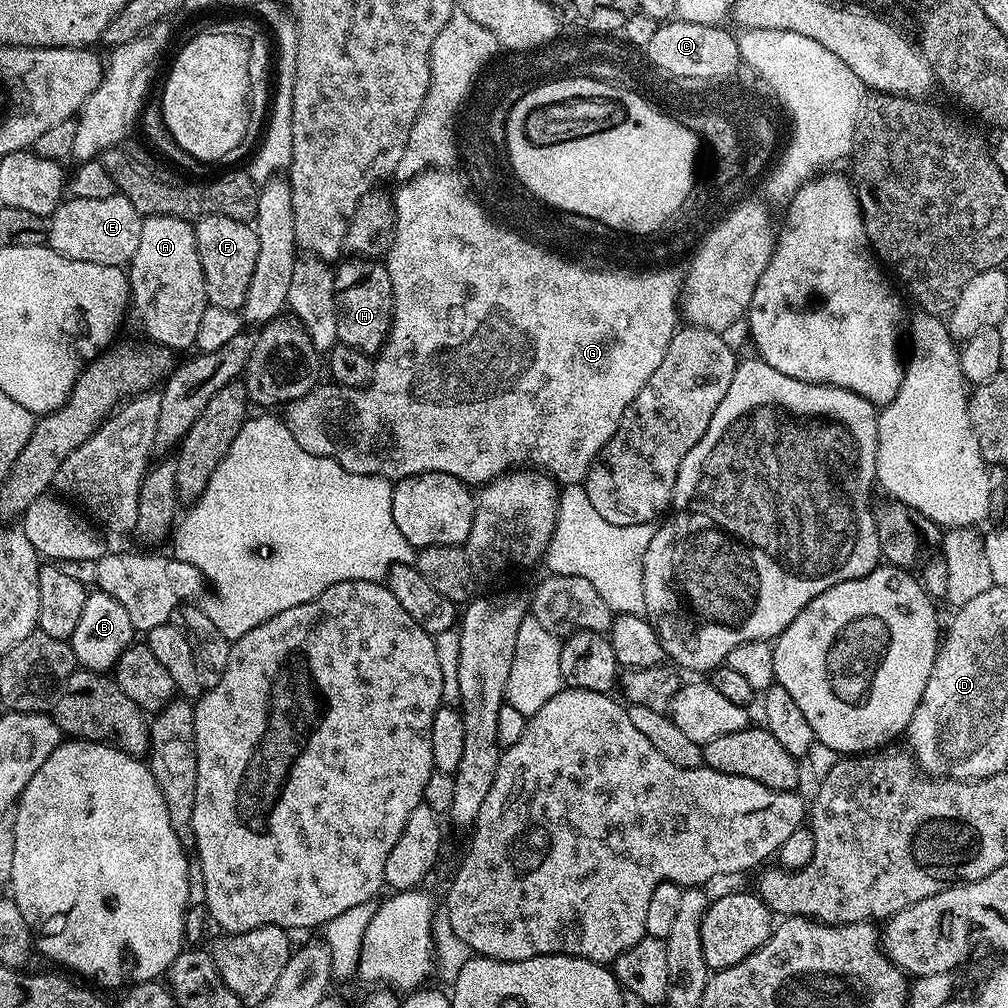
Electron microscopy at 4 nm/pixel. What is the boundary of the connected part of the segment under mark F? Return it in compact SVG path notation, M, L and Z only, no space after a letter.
M201 216L194 227L209 304L222 306L222 310L240 312L246 302L246 290L250 290L250 278L254 278L254 262L258 262L258 234L255 227L225 216Z

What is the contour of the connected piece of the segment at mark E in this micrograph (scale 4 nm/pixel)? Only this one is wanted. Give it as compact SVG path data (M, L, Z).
M119 194L110 198L65 199L52 211L47 225L47 247L53 248L58 254L78 262L98 262L98 266L114 266L115 268L124 268L132 263L134 250L138 250L138 234L142 234L140 212L134 210L134 206L130 206L130 198Z

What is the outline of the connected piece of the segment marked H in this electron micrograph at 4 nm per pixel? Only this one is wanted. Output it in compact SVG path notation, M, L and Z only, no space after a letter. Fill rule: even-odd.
M348 258L335 269L334 309L337 311L337 338L339 343L350 346L354 350L362 350L369 354L379 352L392 325L392 283L387 267L372 258Z

